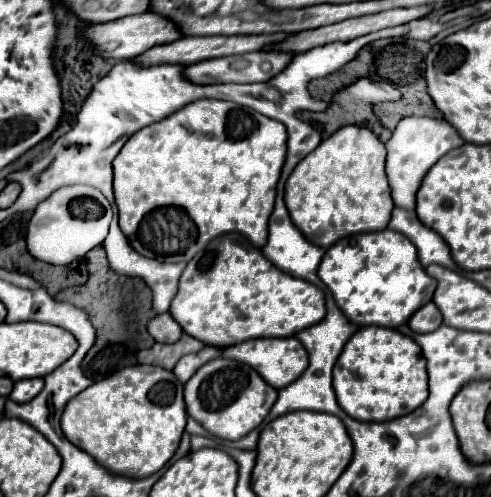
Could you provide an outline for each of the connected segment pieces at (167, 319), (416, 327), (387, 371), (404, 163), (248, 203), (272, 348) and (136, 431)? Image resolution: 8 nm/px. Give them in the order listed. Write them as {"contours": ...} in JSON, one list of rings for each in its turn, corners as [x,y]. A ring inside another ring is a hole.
{"contours":[[[[163,312],[151,318],[147,324],[147,330],[155,338],[155,342],[177,342],[183,332],[177,320],[169,312]]],[[[433,302],[425,304],[423,308],[419,308],[411,320],[409,320],[409,326],[413,332],[419,332],[419,334],[425,334],[425,332],[433,332],[441,326],[443,318],[441,318],[441,312],[437,310],[437,306]]],[[[363,326],[345,344],[333,368],[333,390],[339,406],[363,422],[405,416],[427,400],[427,370],[421,348],[397,329]]],[[[407,116],[401,118],[393,130],[393,136],[387,140],[387,178],[391,186],[391,196],[395,206],[405,210],[415,210],[417,204],[417,190],[429,172],[429,168],[445,156],[449,150],[463,146],[463,138],[459,132],[447,122],[429,116]]],[[[197,100],[191,102],[189,106],[181,108],[179,112],[167,116],[165,120],[145,126],[139,132],[135,132],[125,146],[121,148],[121,152],[117,154],[117,158],[113,160],[113,172],[115,172],[115,180],[113,180],[113,194],[115,194],[115,204],[119,208],[119,226],[121,232],[127,236],[127,240],[133,244],[133,248],[145,256],[145,258],[157,258],[161,262],[189,262],[197,252],[201,252],[201,248],[205,248],[205,244],[209,244],[209,240],[227,234],[227,232],[239,232],[243,234],[253,246],[263,248],[267,242],[267,220],[273,212],[273,202],[275,202],[275,190],[277,190],[277,182],[281,176],[281,168],[285,164],[285,154],[287,154],[287,128],[273,120],[267,118],[251,108],[239,106],[235,102],[227,102],[227,100]]],[[[255,338],[255,340],[245,340],[241,344],[233,344],[223,348],[223,356],[229,356],[233,360],[241,360],[245,364],[251,364],[253,368],[257,368],[257,372],[261,372],[261,376],[265,378],[265,382],[273,384],[273,388],[281,390],[287,384],[291,384],[293,380],[297,380],[305,368],[307,368],[307,350],[303,348],[303,344],[295,338]]],[[[135,364],[79,392],[65,406],[61,428],[67,440],[109,468],[109,472],[145,478],[161,470],[175,454],[185,420],[187,412],[179,378],[159,366]]]]}

